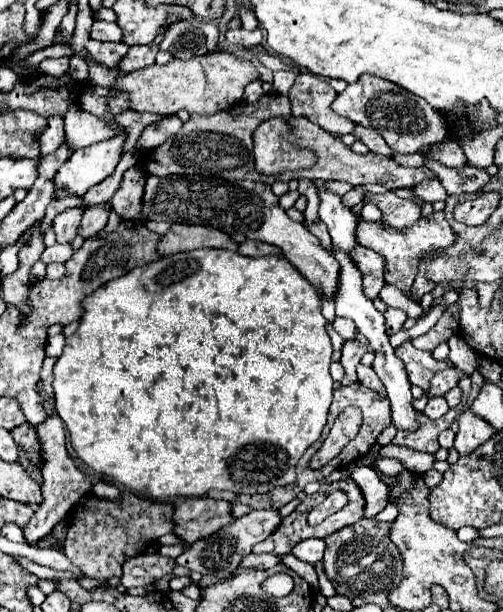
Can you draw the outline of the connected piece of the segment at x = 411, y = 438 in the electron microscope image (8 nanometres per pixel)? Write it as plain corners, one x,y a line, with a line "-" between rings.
463,377
458,386
463,392
462,403
458,407
450,409
440,419
428,419
426,415
416,415
418,417
418,429
414,429
410,433
398,431
396,437
392,439
392,445
402,445
402,447
410,447
410,449
424,451
424,453
436,453
440,449
440,443
438,443
440,431
448,429
458,419
458,415
468,407
466,405
467,398
472,388
470,377

